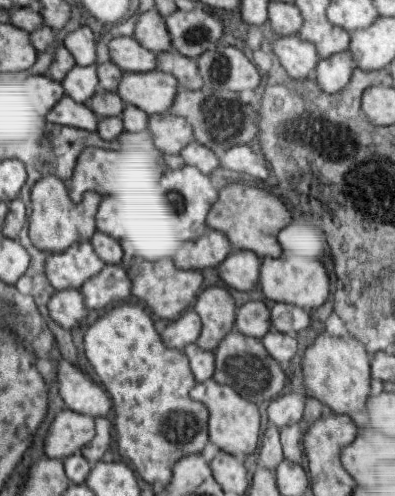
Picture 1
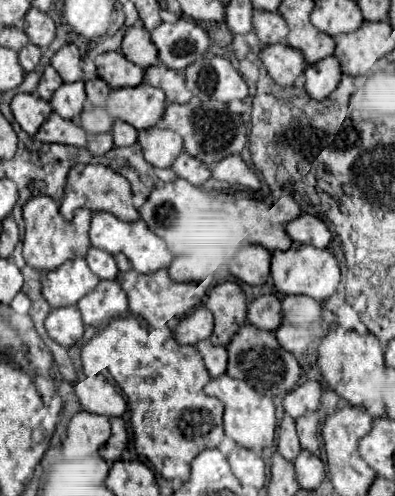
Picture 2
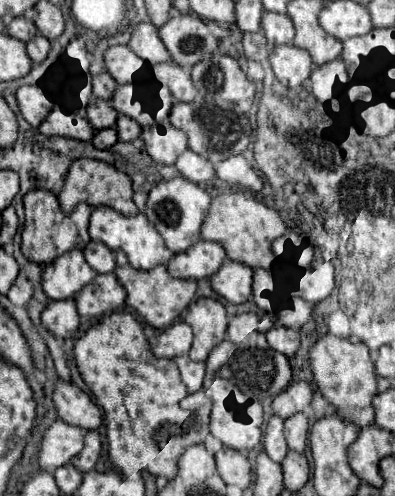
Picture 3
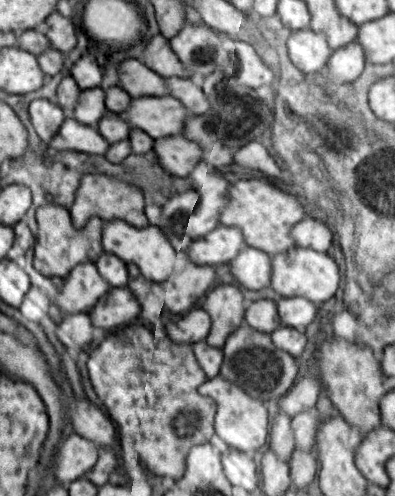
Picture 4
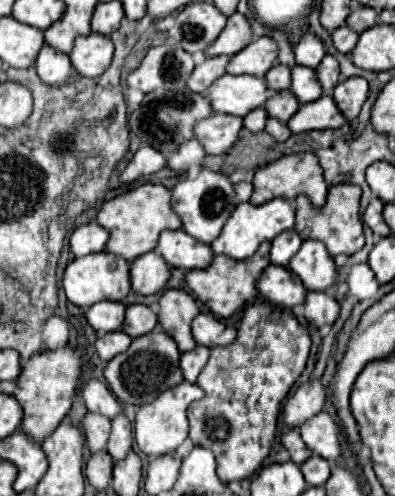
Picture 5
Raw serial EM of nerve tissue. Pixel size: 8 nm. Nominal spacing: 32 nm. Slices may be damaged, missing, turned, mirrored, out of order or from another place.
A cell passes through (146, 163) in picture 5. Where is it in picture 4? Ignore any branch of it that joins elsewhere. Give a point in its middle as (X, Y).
(254, 156)

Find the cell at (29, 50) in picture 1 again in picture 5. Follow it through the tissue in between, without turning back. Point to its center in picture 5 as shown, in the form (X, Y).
(379, 48)

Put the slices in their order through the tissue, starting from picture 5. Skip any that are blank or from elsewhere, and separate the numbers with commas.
5, 4, 3, 2, 1

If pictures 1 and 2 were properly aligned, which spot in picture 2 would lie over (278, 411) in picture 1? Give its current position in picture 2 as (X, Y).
(293, 403)

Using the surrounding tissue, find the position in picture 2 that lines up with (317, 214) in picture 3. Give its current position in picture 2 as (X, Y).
(333, 195)

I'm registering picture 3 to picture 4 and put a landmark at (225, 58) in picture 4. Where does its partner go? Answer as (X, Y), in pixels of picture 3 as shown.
(215, 46)

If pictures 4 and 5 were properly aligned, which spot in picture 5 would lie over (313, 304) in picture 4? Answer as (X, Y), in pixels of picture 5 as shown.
(89, 309)

